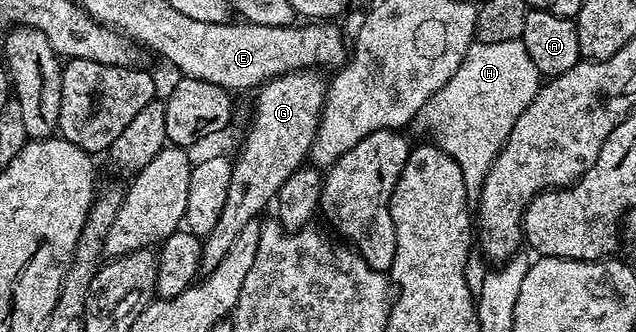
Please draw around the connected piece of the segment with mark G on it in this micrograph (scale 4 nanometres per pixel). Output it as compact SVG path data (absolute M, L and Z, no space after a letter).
M317 69L307 71L292 71L286 75L275 77L269 83L261 84L257 95L257 108L253 111L253 124L245 135L245 144L241 147L237 159L232 160L233 172L231 173L231 185L227 185L227 202L223 205L223 213L219 213L219 221L215 229L211 229L209 235L204 236L201 244L201 270L208 273L213 271L223 257L231 249L231 244L247 224L258 218L257 214L265 206L276 200L279 189L291 173L295 173L309 158L309 150L315 141L317 126L321 120L321 110L325 105L325 94L327 92L327 79Z

